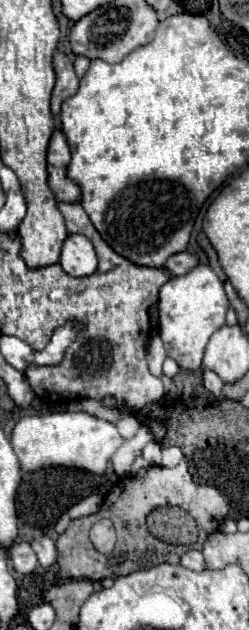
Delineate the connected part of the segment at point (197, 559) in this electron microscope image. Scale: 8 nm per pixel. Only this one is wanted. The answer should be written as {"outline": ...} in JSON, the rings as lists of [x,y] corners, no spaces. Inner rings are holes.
{"outline":[[[190,550],[186,555],[182,555],[182,557],[180,557],[180,563],[182,563],[184,567],[195,571],[206,568],[204,557],[199,550]]]}

